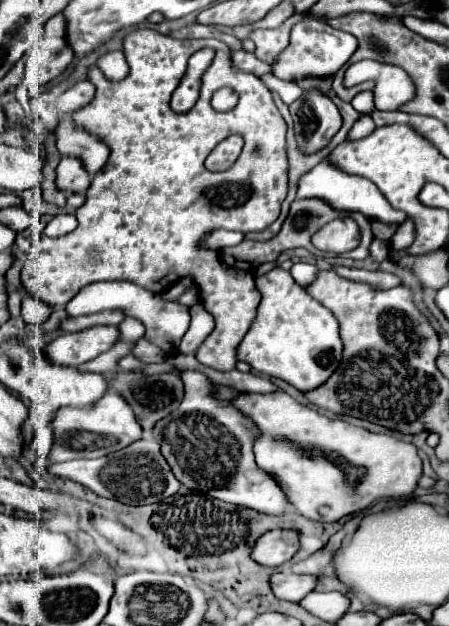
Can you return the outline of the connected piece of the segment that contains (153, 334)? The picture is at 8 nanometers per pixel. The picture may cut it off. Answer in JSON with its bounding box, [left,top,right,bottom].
[66,281,190,355]

